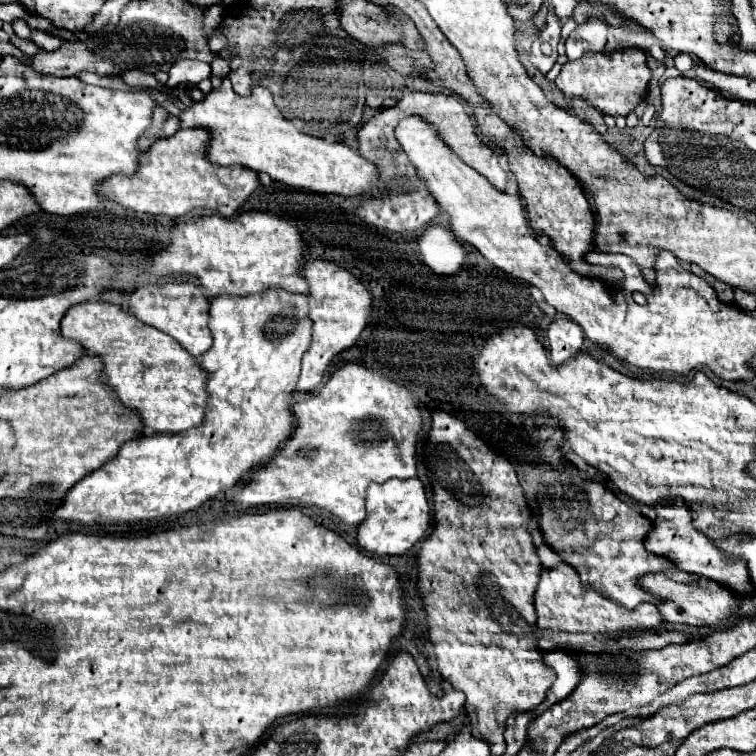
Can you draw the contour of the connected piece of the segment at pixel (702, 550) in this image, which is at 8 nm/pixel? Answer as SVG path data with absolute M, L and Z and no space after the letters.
M676 499L674 505L658 505L656 509L656 519L652 521L652 531L644 539L644 547L660 555L668 561L672 561L678 569L694 575L702 575L706 579L714 579L716 583L722 583L724 587L730 587L734 593L752 593L754 587L748 577L748 567L744 561L738 559L726 559L712 543L708 537L698 533L692 525L692 515L690 509L682 499Z

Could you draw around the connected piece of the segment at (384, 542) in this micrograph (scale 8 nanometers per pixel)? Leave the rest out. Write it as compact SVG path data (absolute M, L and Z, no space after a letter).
M390 479L382 485L372 483L366 489L366 519L356 529L356 543L360 549L378 555L402 555L420 543L432 529L428 499L420 479Z

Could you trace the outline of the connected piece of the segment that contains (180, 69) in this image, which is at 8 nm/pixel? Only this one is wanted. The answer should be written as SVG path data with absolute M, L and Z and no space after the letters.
M178 61L169 71L168 85L196 85L210 77L210 65L202 61Z

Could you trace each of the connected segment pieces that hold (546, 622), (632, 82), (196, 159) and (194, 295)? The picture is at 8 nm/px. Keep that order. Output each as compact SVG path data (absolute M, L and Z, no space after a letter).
M560 563L554 569L542 569L538 587L534 591L534 607L538 621L536 625L540 629L552 629L552 631L568 631L568 633L626 633L632 629L654 629L662 623L662 617L652 603L642 603L636 609L622 607L610 599L604 599L590 587L584 587L580 583L578 573L568 567L566 563Z
M618 49L602 53L584 53L580 59L564 63L560 75L556 77L556 87L564 93L566 101L584 99L602 115L628 115L636 109L640 101L646 99L646 85L650 83L650 69L646 65L646 55L638 49Z
M180 129L176 135L158 139L142 153L140 167L134 175L112 175L98 183L96 195L124 205L138 213L182 217L194 209L206 209L232 217L250 193L260 185L254 171L246 167L218 167L206 159L206 141L210 133L204 129Z
M166 281L160 285L144 285L130 297L130 313L158 331L174 337L192 357L200 357L212 347L212 335L208 329L208 299L202 295L202 287L190 281Z

